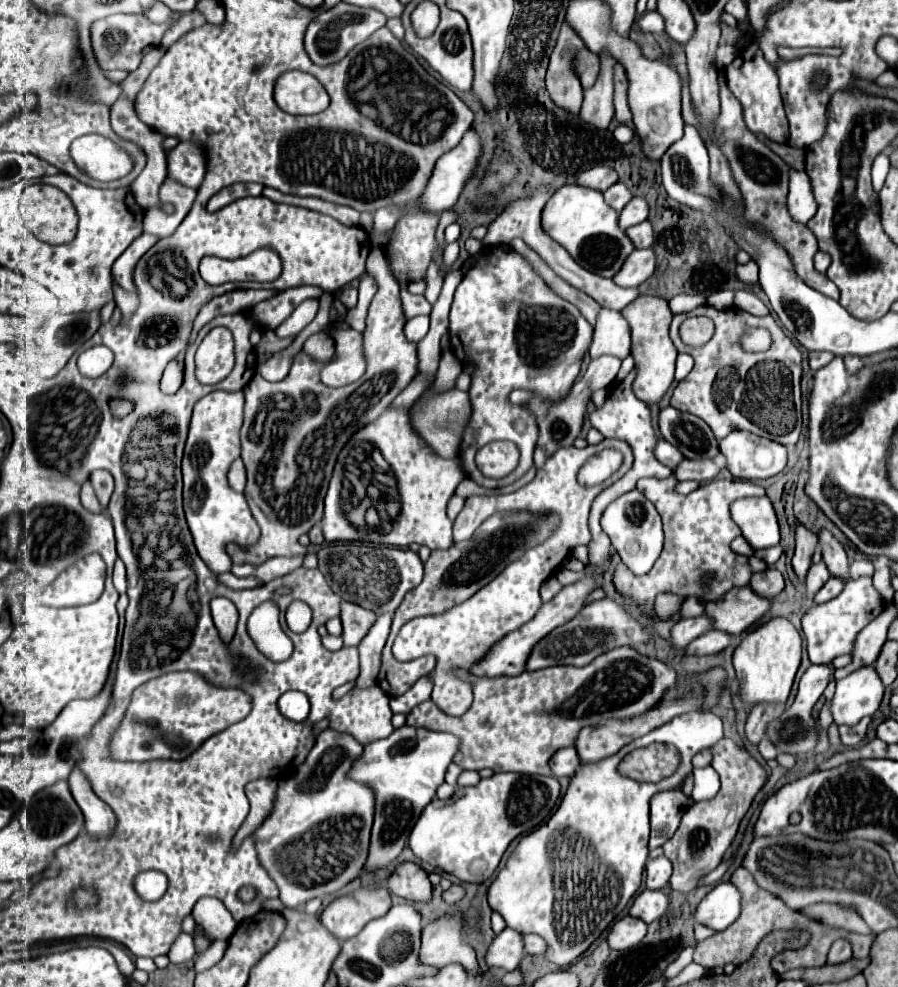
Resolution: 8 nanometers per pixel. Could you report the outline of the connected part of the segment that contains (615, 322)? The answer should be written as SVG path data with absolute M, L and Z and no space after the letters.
M601 309L588 350L591 359L607 353L625 359L630 349L630 329L623 315L619 311Z

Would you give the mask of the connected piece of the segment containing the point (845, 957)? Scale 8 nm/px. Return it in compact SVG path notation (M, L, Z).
M843 939L835 941L829 949L829 955L827 955L827 965L839 965L839 963L845 963L851 959L851 945Z

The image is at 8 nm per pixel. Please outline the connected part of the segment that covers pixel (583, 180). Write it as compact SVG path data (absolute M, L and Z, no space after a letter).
M597 165L597 167L589 169L589 171L583 171L583 173L577 177L577 185L589 187L589 189L597 189L597 191L605 191L605 189L609 189L613 183L617 183L615 171L603 167L603 165Z

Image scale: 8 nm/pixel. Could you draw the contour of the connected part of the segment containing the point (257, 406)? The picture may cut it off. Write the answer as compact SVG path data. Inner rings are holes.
M373 247L367 257L367 273L377 283L377 293L369 305L367 313L367 327L363 331L363 355L367 361L367 369L363 377L347 387L325 387L321 383L321 369L329 361L315 361L305 351L299 351L293 355L291 369L287 377L279 383L269 381L251 381L245 391L245 413L243 413L243 425L241 425L241 457L247 467L247 487L245 487L245 499L253 511L253 517L257 519L261 527L261 539L251 549L241 549L237 544L229 544L226 551L231 555L233 563L249 563L249 565L261 565L263 561L277 557L277 555L305 555L305 547L297 543L299 535L307 533L315 523L323 517L323 499L333 475L333 467L337 463L337 457L345 443L351 439L353 433L357 433L361 427L369 425L379 417L389 403L411 383L411 379L417 375L417 345L407 343L403 335L403 309L399 299L399 285L393 283L391 269L387 267L387 259L383 255L381 247Z

